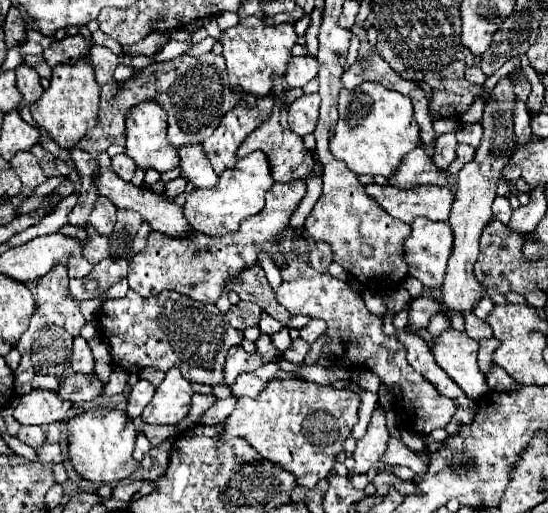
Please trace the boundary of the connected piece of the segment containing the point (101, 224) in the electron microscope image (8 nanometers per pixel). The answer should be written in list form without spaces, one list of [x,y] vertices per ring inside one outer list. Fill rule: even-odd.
[[[100,199],[94,203],[94,209],[86,221],[86,225],[92,225],[94,231],[98,235],[110,235],[112,229],[114,229],[114,223],[116,223],[116,207],[112,203],[108,203],[108,199]]]

